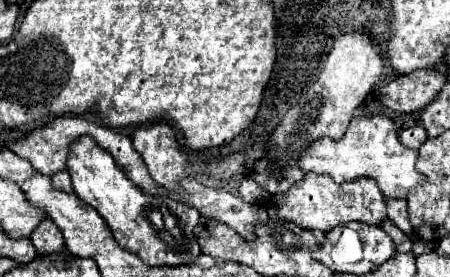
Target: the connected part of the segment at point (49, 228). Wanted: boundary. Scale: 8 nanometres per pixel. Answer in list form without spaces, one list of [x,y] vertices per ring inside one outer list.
[[[44,219],[36,227],[36,233],[32,233],[30,241],[34,243],[34,247],[36,247],[36,251],[40,255],[56,253],[56,251],[60,251],[64,247],[64,237],[62,237],[60,229],[50,219]]]

